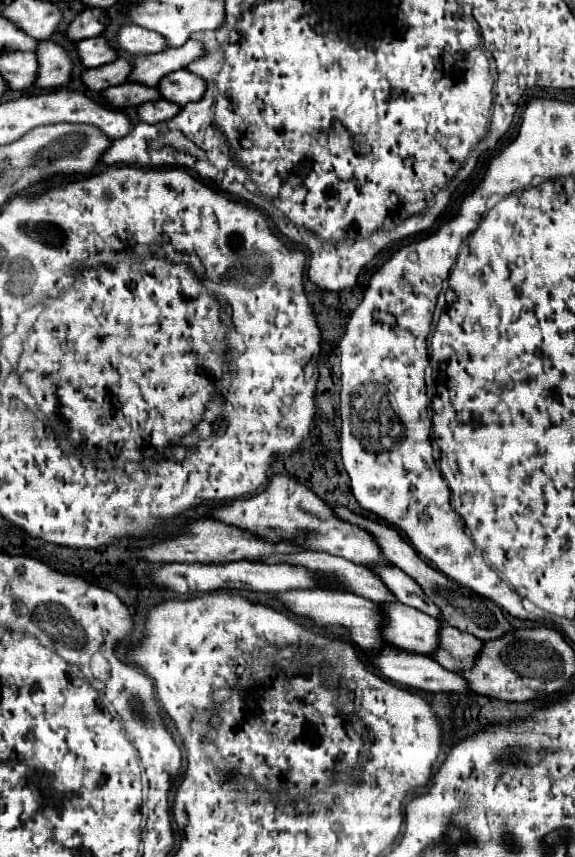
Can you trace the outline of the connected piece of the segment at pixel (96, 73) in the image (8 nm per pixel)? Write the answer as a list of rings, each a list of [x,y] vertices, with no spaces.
[[[117,58],[115,62],[103,64],[103,66],[99,66],[99,68],[85,70],[85,72],[81,74],[81,82],[85,84],[87,90],[91,90],[91,92],[101,92],[101,90],[105,90],[105,88],[109,88],[109,86],[123,84],[125,78],[127,78],[127,72],[131,72],[129,60]]]

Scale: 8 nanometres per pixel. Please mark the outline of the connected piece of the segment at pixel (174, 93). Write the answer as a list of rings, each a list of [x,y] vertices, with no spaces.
[[[177,70],[163,76],[155,88],[163,100],[169,100],[181,108],[187,102],[195,102],[203,96],[205,82],[187,70]]]

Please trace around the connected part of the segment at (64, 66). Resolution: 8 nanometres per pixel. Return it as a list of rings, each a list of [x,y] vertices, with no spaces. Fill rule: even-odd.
[[[39,42],[37,50],[37,78],[35,88],[57,88],[69,82],[69,74],[73,68],[71,54],[53,42]]]

